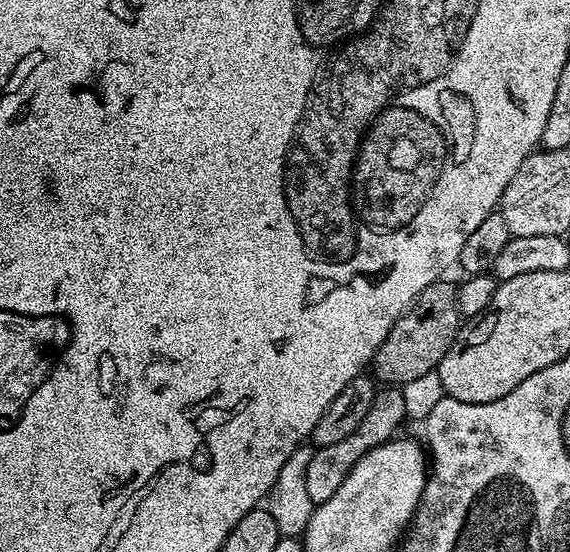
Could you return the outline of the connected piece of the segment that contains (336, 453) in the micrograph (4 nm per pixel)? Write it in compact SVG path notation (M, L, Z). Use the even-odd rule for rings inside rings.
M380 388L373 399L373 407L369 407L365 419L361 419L357 431L353 431L346 439L341 439L338 443L318 446L313 459L309 460L309 467L305 472L305 484L313 505L325 503L325 499L333 499L337 487L341 487L341 483L345 483L345 475L349 475L349 471L353 471L357 459L361 459L361 455L373 451L373 447L392 440L402 430L399 428L402 427L403 421L407 420L402 388Z

